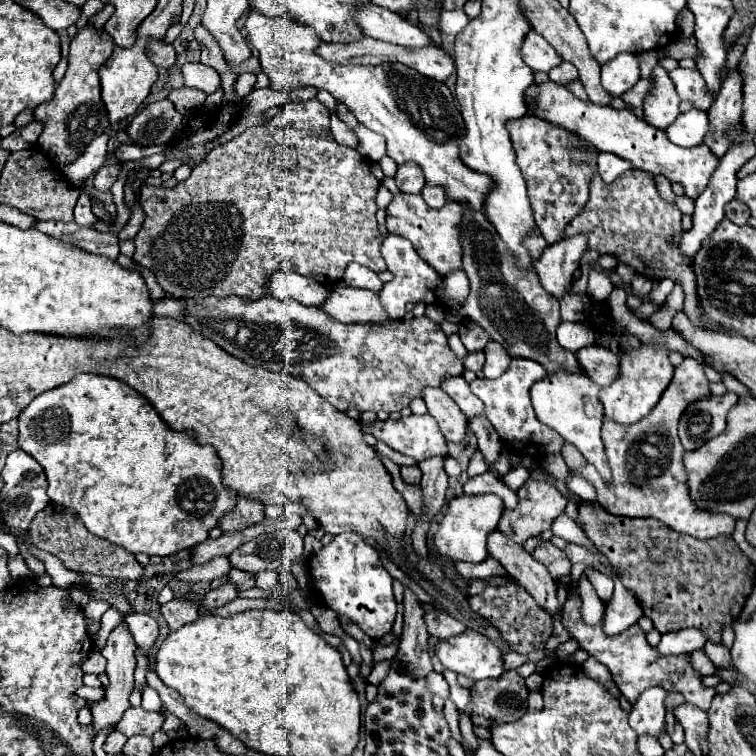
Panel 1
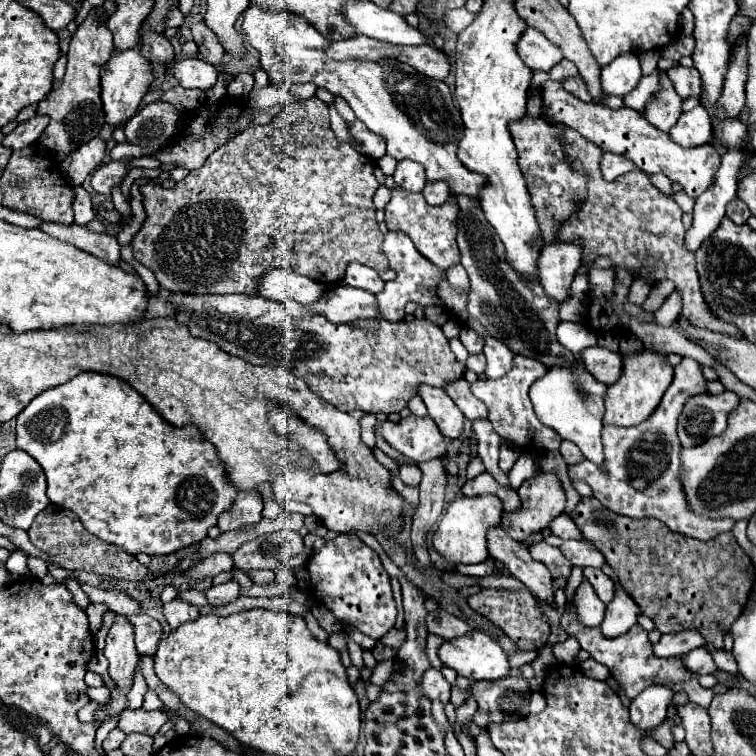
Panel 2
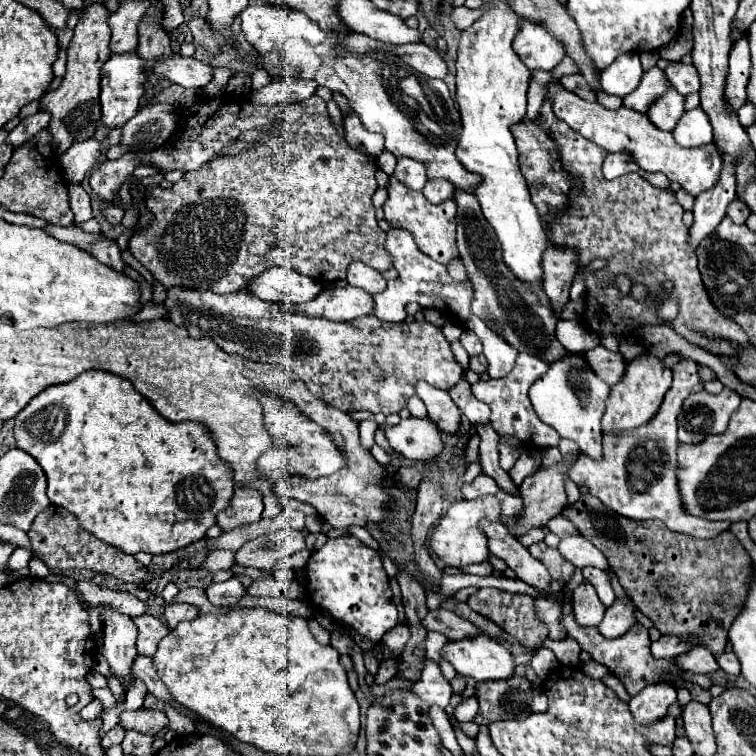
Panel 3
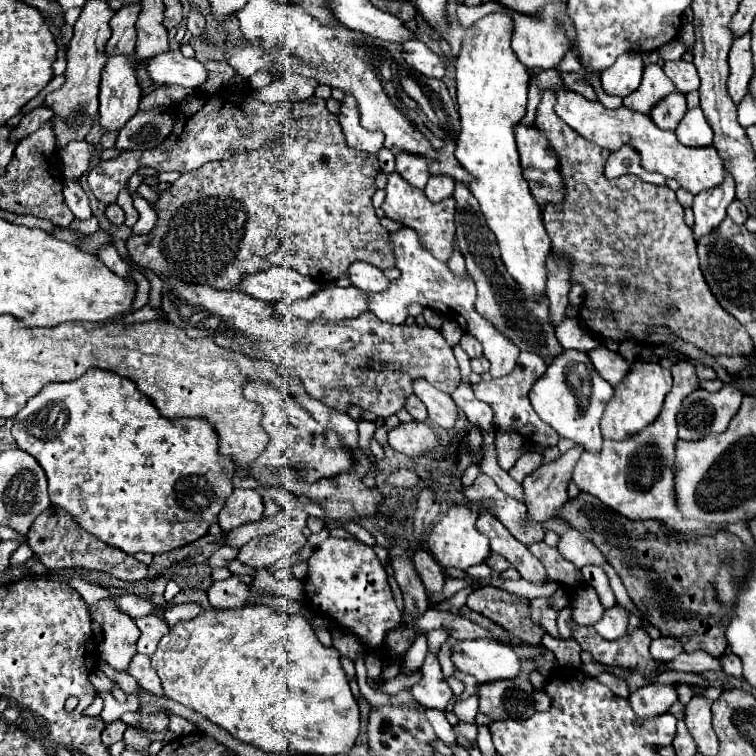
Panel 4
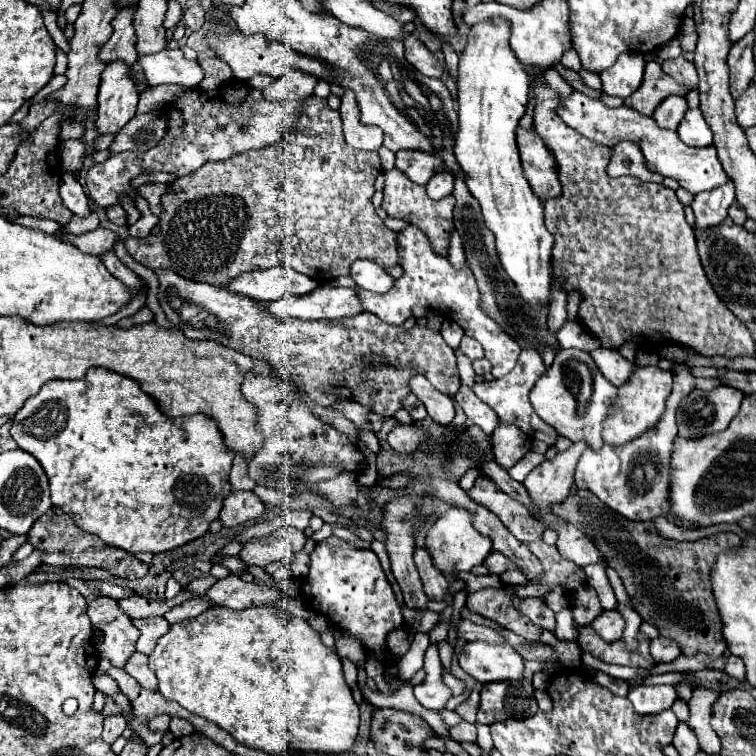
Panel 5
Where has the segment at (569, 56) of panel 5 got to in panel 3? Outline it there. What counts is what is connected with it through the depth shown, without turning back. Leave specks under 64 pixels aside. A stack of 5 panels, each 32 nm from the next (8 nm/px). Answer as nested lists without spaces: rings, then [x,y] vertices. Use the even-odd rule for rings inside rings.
[[[564,58],[554,70],[552,70],[552,78],[554,80],[560,80],[562,76],[568,76],[568,74],[576,74],[578,72],[578,66],[576,66],[576,62],[572,60],[572,58]]]

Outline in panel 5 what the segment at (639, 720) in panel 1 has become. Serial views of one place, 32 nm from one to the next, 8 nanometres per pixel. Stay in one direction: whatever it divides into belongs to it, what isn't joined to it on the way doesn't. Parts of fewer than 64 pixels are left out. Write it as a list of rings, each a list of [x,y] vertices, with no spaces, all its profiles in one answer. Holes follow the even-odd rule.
[[[638,686],[628,694],[628,700],[640,716],[660,714],[662,710],[668,710],[676,698],[674,686]]]

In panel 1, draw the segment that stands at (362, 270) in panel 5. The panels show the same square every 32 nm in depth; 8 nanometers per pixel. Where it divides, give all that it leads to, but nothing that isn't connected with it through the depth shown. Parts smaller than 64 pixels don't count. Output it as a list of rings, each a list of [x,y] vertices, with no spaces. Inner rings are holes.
[[[356,262],[346,266],[344,284],[352,286],[352,288],[366,288],[366,290],[372,290],[372,292],[380,292],[382,290],[382,280],[378,278],[378,274],[368,270],[366,266],[356,264]]]

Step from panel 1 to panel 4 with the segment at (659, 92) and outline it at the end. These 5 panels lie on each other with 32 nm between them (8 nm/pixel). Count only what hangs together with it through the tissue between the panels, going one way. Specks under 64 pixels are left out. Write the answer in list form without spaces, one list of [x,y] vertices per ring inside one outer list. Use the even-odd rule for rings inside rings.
[[[676,92],[676,94],[668,94],[664,96],[654,108],[652,108],[652,122],[656,122],[656,126],[660,126],[662,130],[674,130],[678,126],[678,122],[682,120],[682,116],[686,114],[686,98],[684,94]]]

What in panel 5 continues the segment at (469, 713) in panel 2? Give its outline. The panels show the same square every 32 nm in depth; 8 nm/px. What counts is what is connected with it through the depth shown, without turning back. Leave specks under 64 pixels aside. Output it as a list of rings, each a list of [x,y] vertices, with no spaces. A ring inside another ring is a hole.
[[[477,682],[469,698],[455,709],[455,712],[457,712],[464,721],[472,724],[476,722],[476,715],[480,703],[481,686],[482,684]]]

